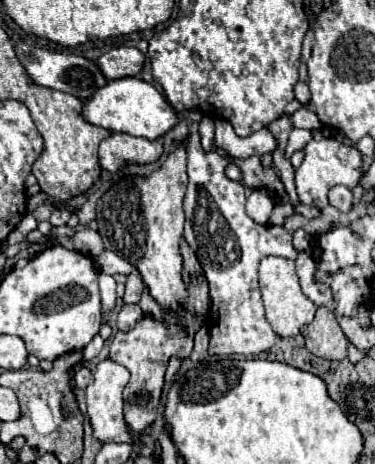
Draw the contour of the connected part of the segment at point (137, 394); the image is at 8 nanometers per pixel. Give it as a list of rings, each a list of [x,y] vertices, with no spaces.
[[[143,317],[137,325],[123,333],[119,331],[109,345],[109,357],[129,369],[131,381],[123,391],[125,397],[125,421],[133,431],[143,431],[157,417],[157,407],[161,403],[163,375],[171,357],[187,359],[193,351],[193,335],[187,327],[171,321],[157,321],[153,317]]]

